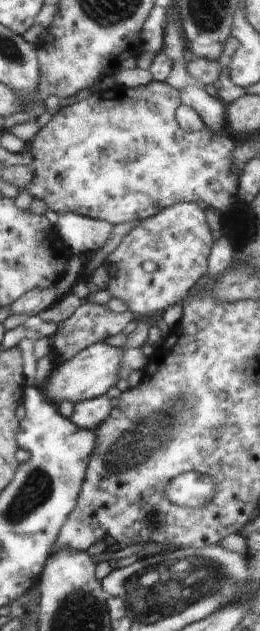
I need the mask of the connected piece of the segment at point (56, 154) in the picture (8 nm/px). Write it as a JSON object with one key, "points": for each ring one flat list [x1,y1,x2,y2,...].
{"points":[[115,86,61,108,28,144,34,155,29,166,34,178,25,188,26,192,43,200,57,214,70,211,111,226,143,221,170,205,193,203,194,200,201,200,221,213,229,211,241,175,241,170,232,164,230,158,235,139,227,132,213,133,207,128,198,132,183,130,175,117,179,106,180,99,175,90,171,90,171,96,161,96,157,102,149,102,132,100,125,88]]}

